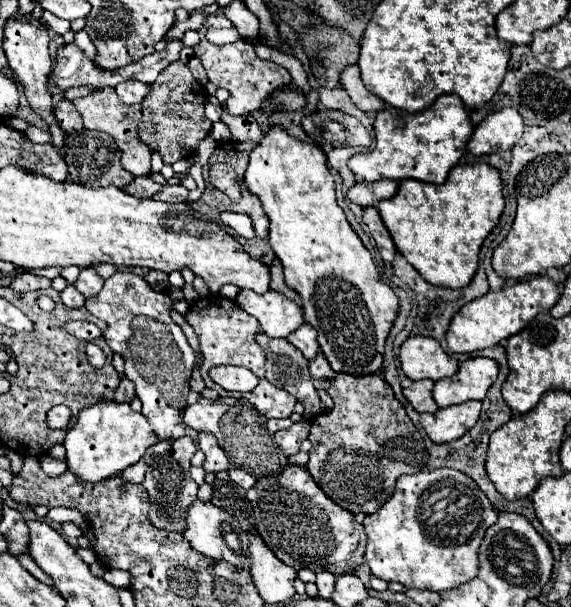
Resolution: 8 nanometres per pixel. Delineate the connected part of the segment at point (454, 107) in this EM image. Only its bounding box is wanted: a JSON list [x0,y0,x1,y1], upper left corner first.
[348,96,474,184]

